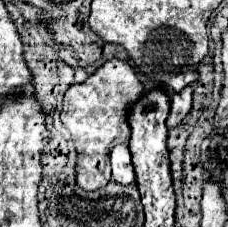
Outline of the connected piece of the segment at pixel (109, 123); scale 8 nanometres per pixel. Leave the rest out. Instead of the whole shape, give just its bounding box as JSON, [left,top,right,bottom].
[61,65,141,191]

